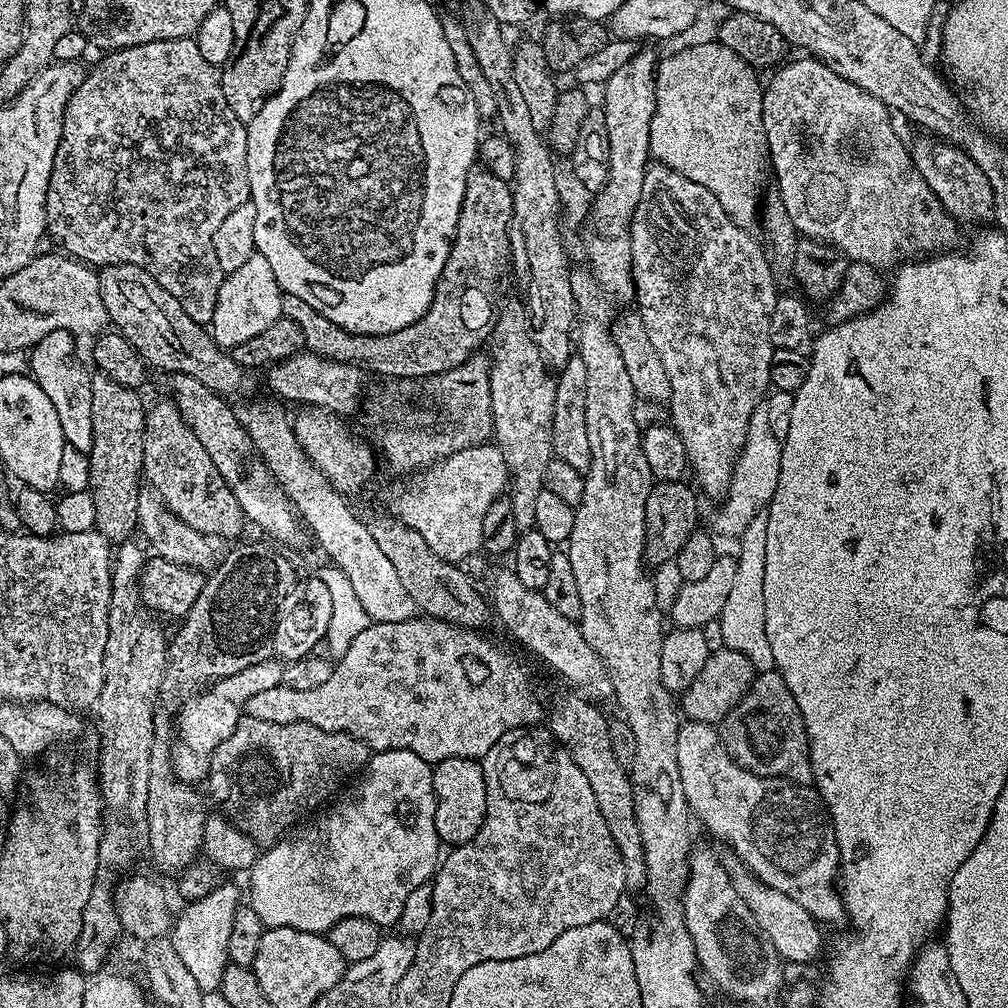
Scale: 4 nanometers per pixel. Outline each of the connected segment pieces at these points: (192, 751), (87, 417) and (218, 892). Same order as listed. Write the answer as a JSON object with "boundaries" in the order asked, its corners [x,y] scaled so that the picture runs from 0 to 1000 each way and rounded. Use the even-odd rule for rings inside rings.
{"boundaries":[[[[267,653],[248,661],[244,665],[236,665],[236,669],[228,669],[224,673],[207,678],[201,685],[195,687],[186,696],[180,699],[177,709],[174,711],[174,730],[171,739],[172,767],[181,777],[198,780],[206,773],[206,765],[210,759],[210,750],[228,732],[232,720],[236,720],[239,710],[243,709],[246,694],[259,685],[270,685],[279,680],[280,659],[277,654]]],[[[54,327],[42,335],[30,347],[30,373],[36,377],[38,383],[46,389],[54,401],[58,411],[59,422],[62,423],[63,439],[68,445],[85,450],[91,444],[91,412],[89,411],[89,383],[91,382],[88,370],[83,370],[83,361],[74,353],[76,334],[65,327]]],[[[218,877],[207,880],[199,893],[189,894],[183,906],[174,910],[169,932],[177,950],[181,950],[185,962],[196,974],[201,984],[213,984],[220,974],[220,962],[226,957],[228,919],[232,919],[232,907],[239,900],[238,881],[234,877]]]]}

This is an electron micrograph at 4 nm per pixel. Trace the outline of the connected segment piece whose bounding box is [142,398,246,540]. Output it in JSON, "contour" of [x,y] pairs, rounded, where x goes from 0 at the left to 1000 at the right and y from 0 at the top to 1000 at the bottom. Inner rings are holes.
{"contour":[[[163,395],[143,410],[143,467],[142,475],[161,494],[169,508],[199,533],[219,532],[226,536],[244,524],[242,507],[236,496],[224,482],[216,462],[204,450],[200,438],[181,415],[177,403]]]}

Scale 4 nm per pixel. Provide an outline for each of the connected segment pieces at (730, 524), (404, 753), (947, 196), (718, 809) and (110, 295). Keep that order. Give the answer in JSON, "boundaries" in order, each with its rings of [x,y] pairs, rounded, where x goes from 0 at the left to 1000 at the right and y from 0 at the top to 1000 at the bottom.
{"boundaries":[[[[757,403],[750,405],[742,420],[740,438],[730,456],[722,489],[717,493],[715,497],[717,500],[704,521],[709,531],[732,534],[740,526],[744,516],[757,507],[757,504],[766,496],[768,486],[771,485],[772,470],[775,469],[776,444],[776,438],[768,433],[767,427],[764,426],[760,407]]],[[[407,744],[373,746],[356,773],[348,779],[350,782],[345,787],[342,785],[322,810],[311,809],[311,813],[303,821],[296,822],[294,826],[291,824],[263,840],[248,862],[248,899],[252,907],[260,911],[263,922],[295,921],[301,925],[321,927],[336,913],[348,909],[365,911],[378,919],[392,918],[403,891],[415,879],[430,872],[438,849],[438,834],[431,819],[433,785],[429,763],[426,755],[415,752],[415,748]]],[[[913,133],[909,140],[904,140],[903,150],[911,173],[919,177],[919,185],[931,192],[931,200],[935,200],[935,204],[948,219],[961,218],[964,222],[976,222],[985,217],[986,188],[982,187],[982,180],[953,147],[939,141],[927,141],[924,134]]],[[[688,714],[675,719],[671,751],[677,768],[677,784],[681,784],[686,809],[691,814],[694,813],[712,832],[719,833],[730,844],[729,852],[733,856],[760,879],[776,883],[776,887],[788,891],[788,895],[797,899],[814,918],[829,917],[833,912],[838,912],[837,892],[831,880],[831,831],[827,827],[825,810],[809,781],[777,774],[774,770],[753,770],[742,766],[718,742],[714,727],[707,719],[693,718]]],[[[104,262],[97,273],[101,300],[110,324],[137,347],[144,361],[152,366],[160,365],[166,371],[196,375],[200,383],[223,395],[229,394],[229,389],[241,387],[243,366],[210,336],[210,330],[203,322],[192,319],[192,315],[181,308],[181,300],[177,300],[177,296],[173,296],[173,292],[161,285],[147,269],[136,262]]]]}

